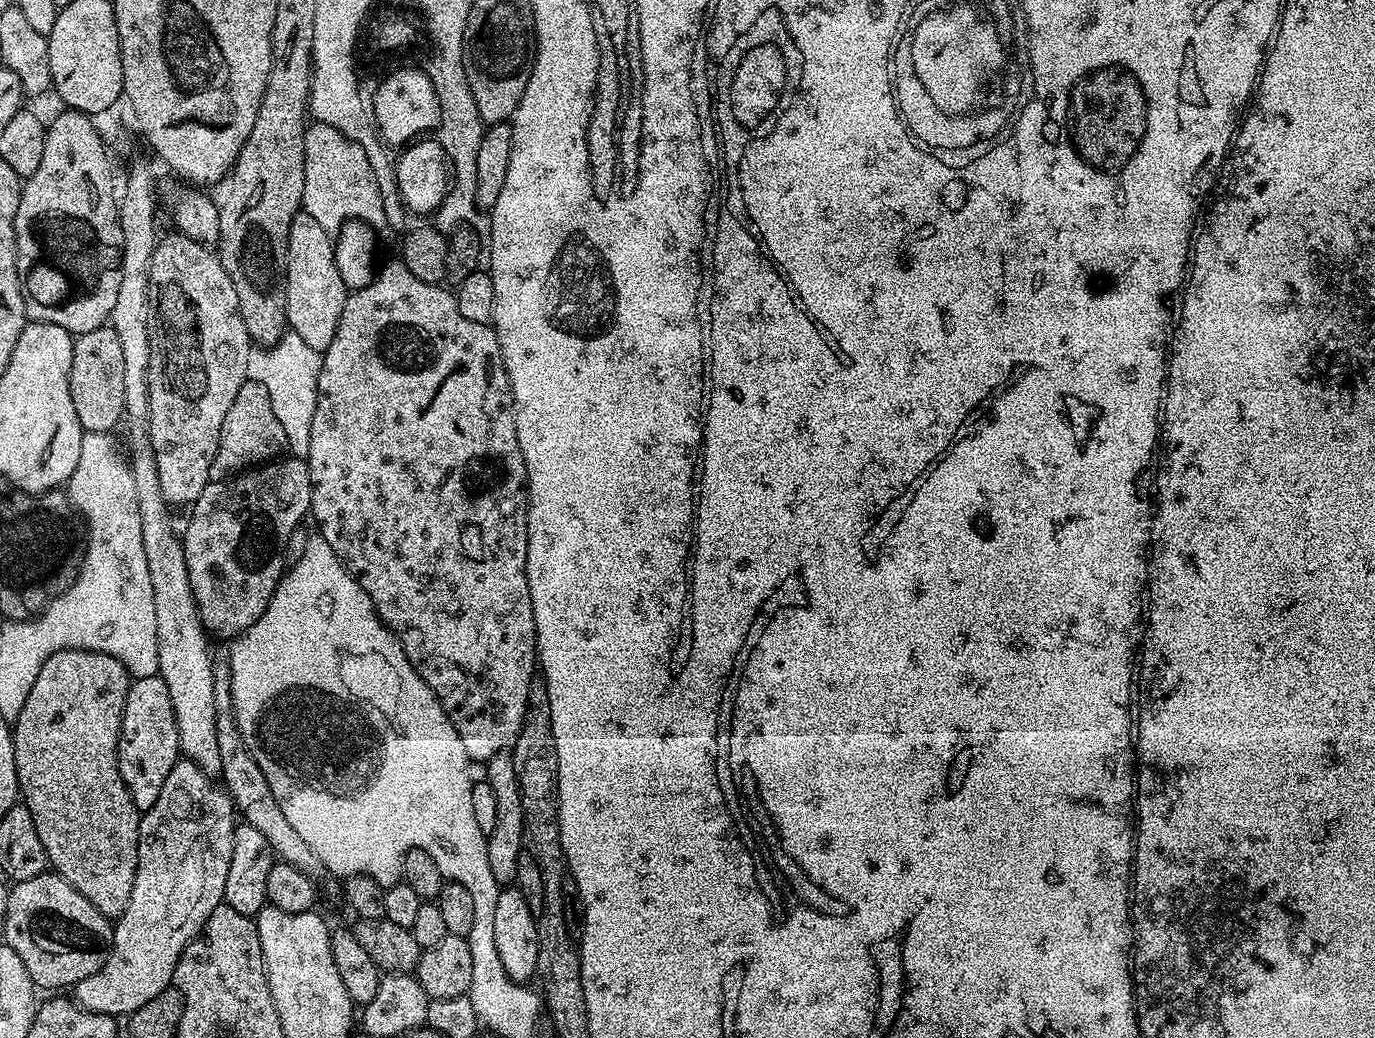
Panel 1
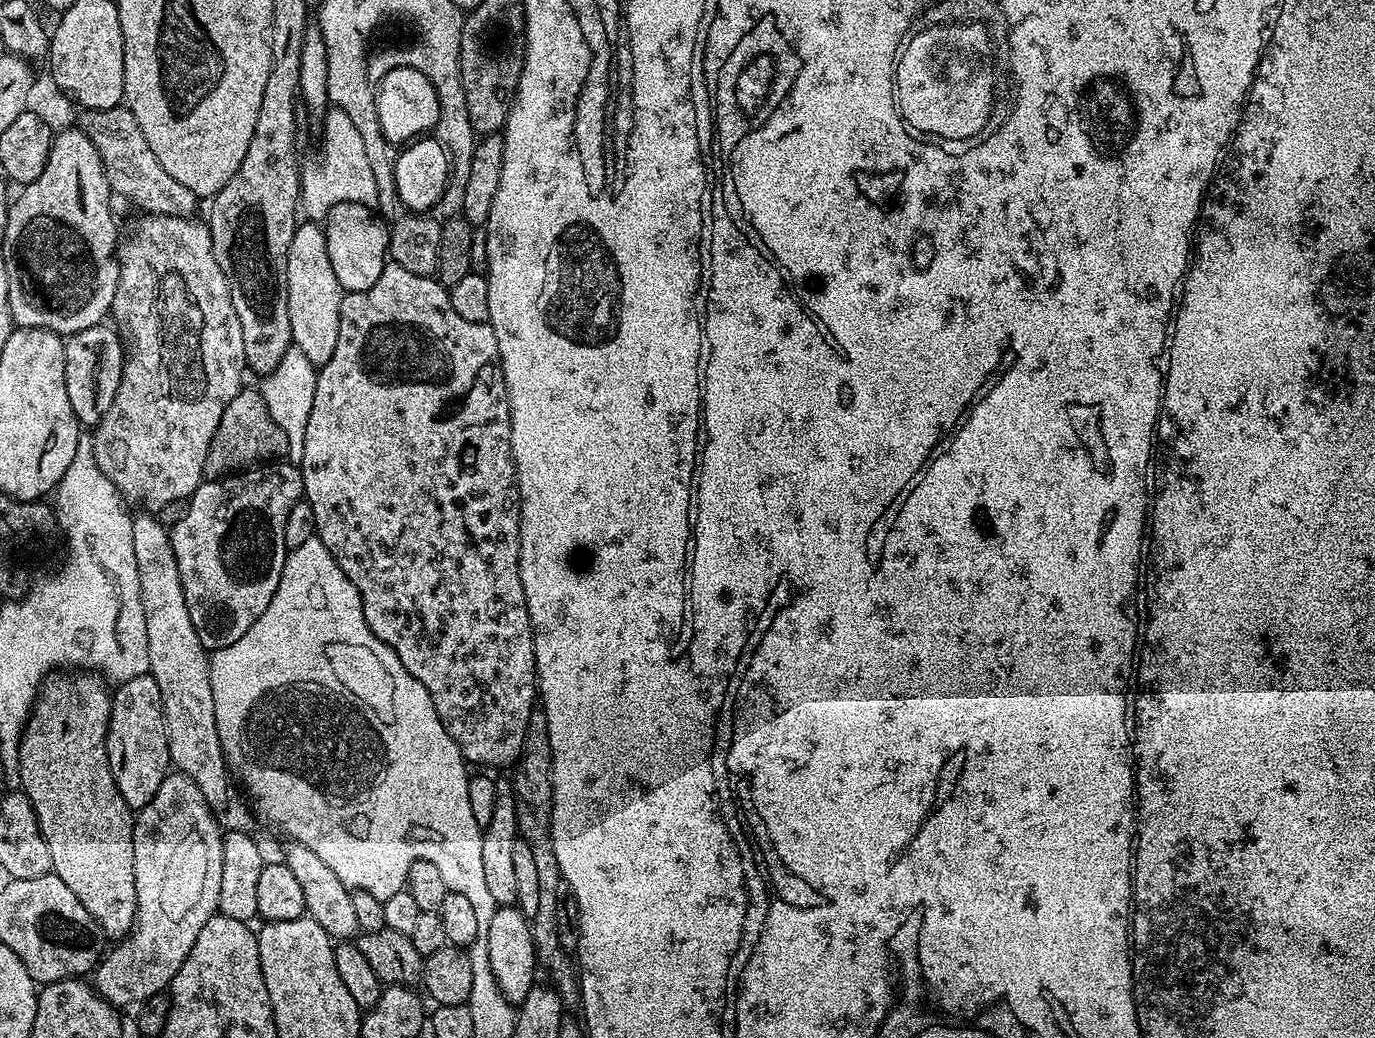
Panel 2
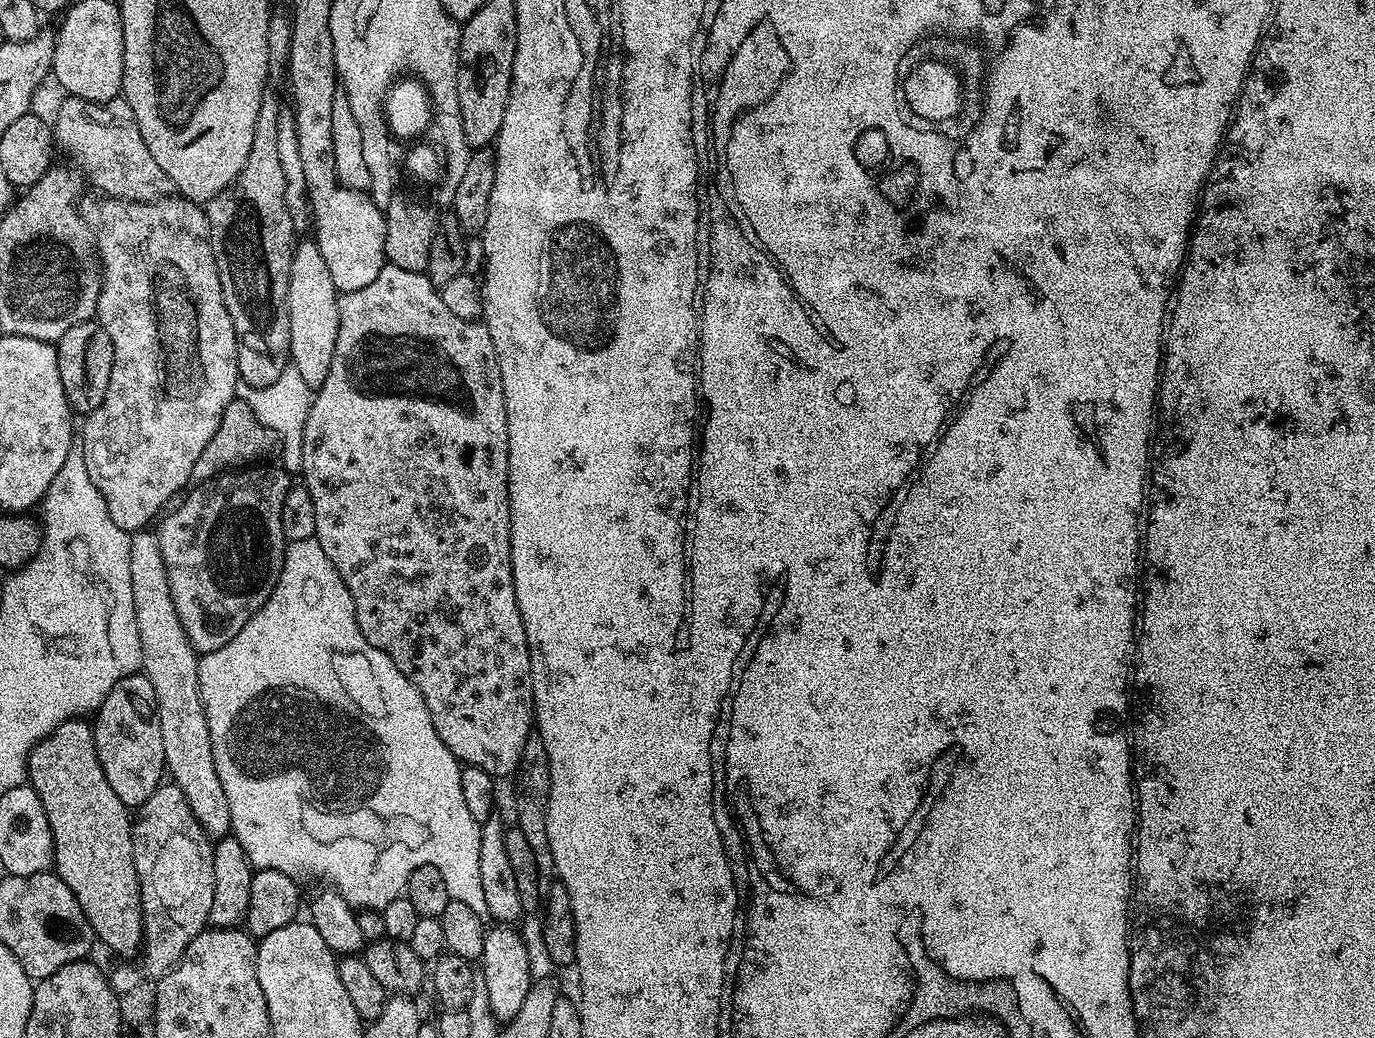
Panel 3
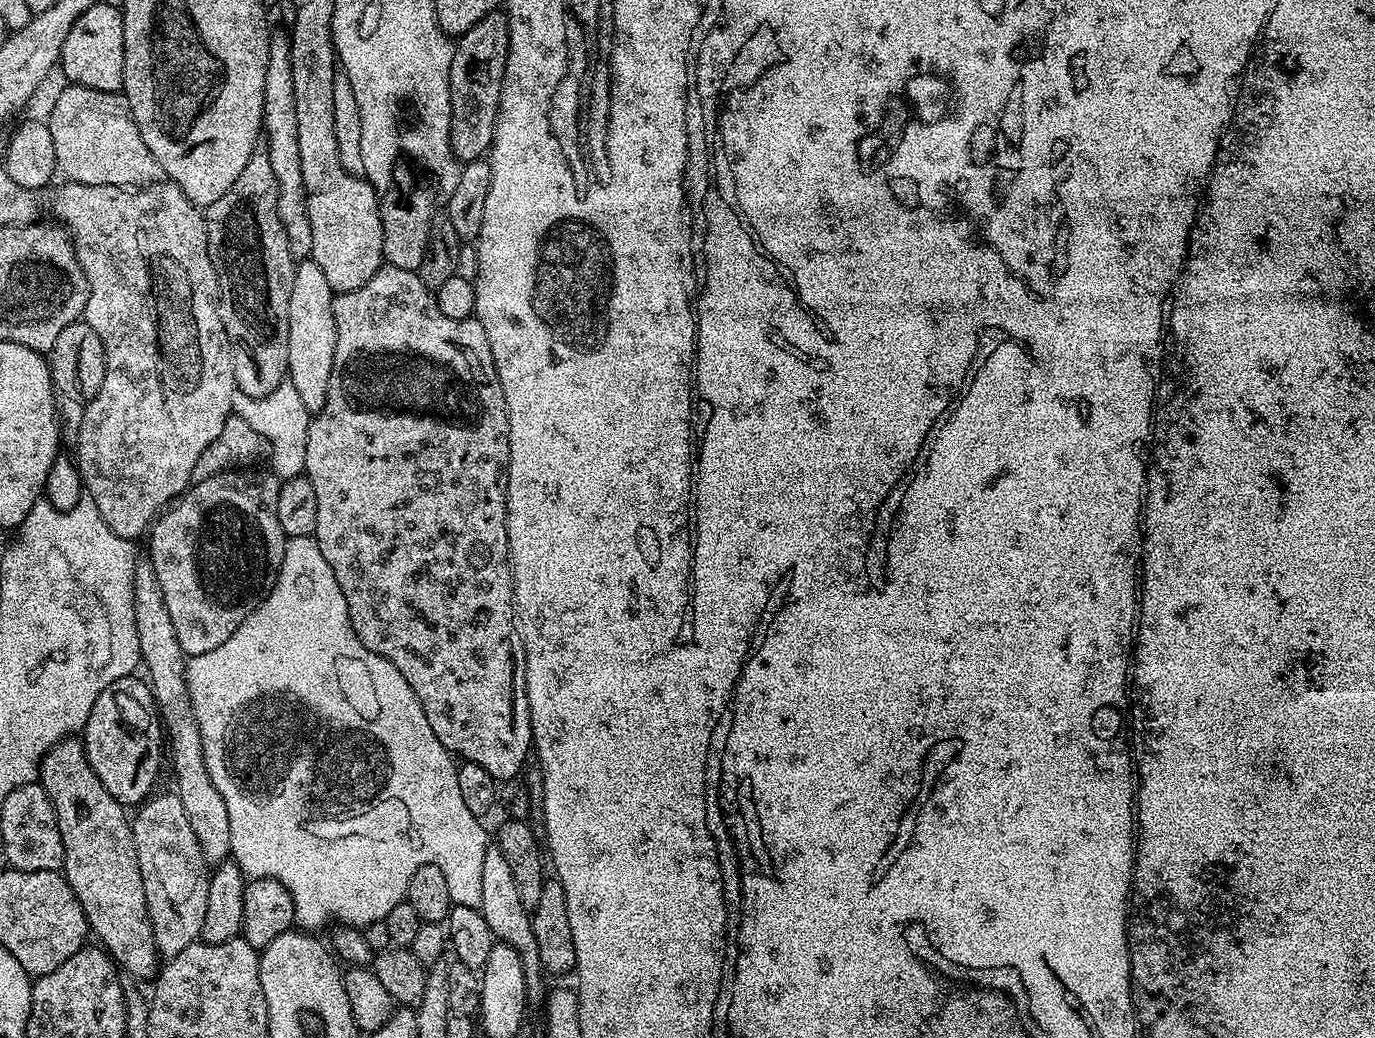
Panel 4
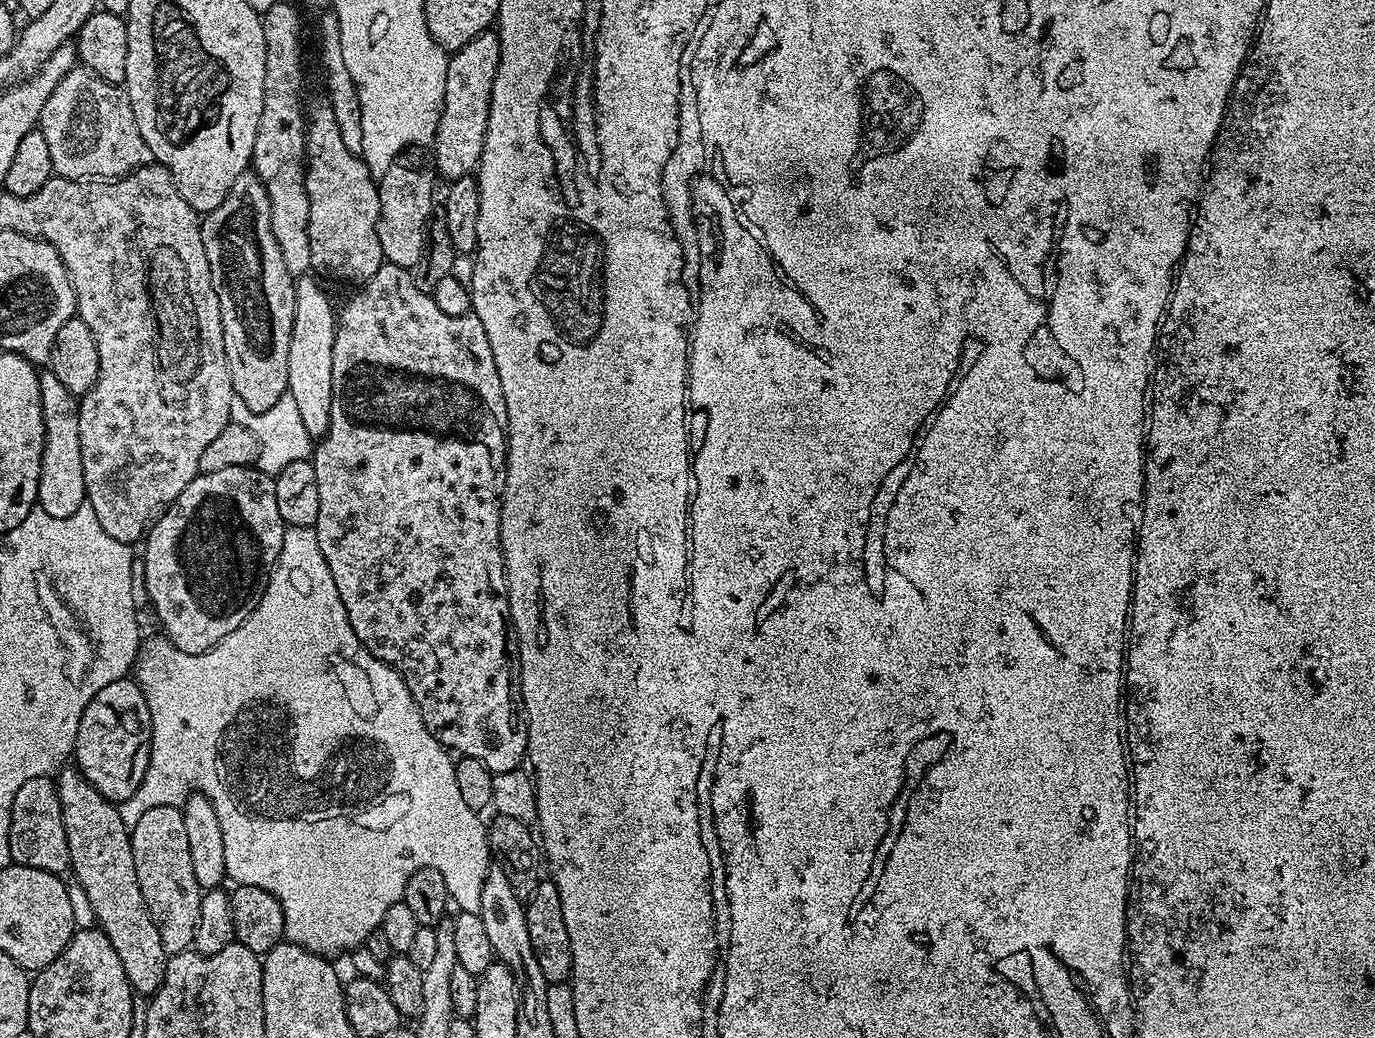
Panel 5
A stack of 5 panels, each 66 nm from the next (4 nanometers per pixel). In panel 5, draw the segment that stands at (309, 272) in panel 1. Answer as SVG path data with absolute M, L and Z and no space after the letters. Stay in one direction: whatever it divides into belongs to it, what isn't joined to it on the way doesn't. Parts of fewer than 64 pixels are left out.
M305 274L295 281L294 330L290 338L288 355L288 391L294 398L302 417L306 434L322 438L330 426L330 402L334 382L334 338L336 337L337 313L332 312L332 304L326 293L320 289L319 279L311 280Z

